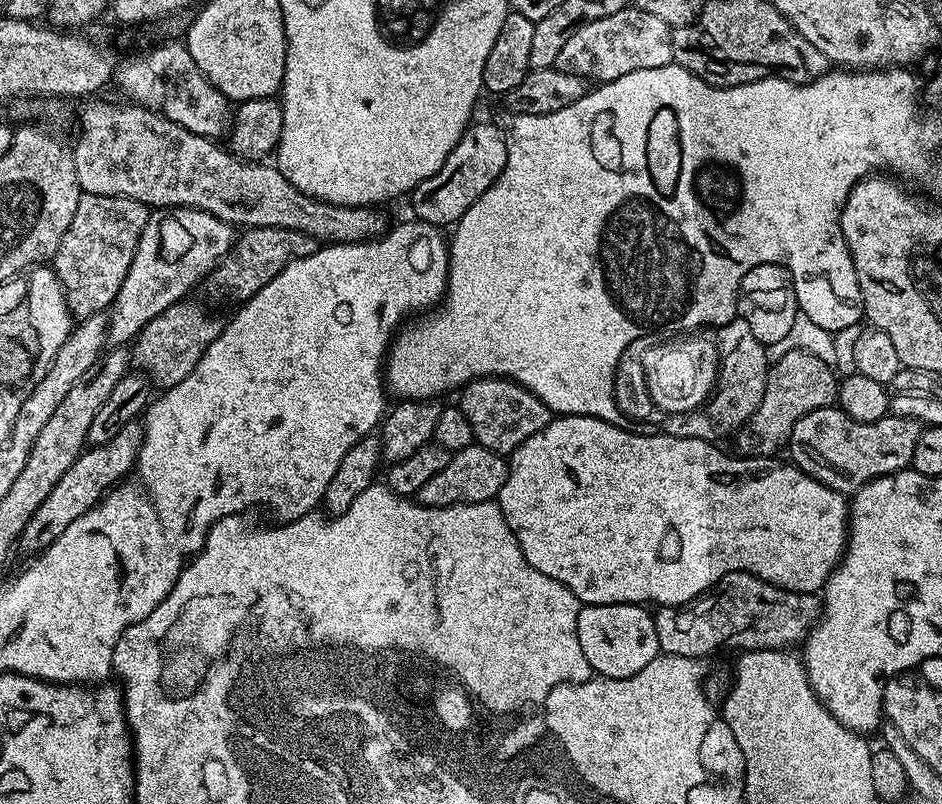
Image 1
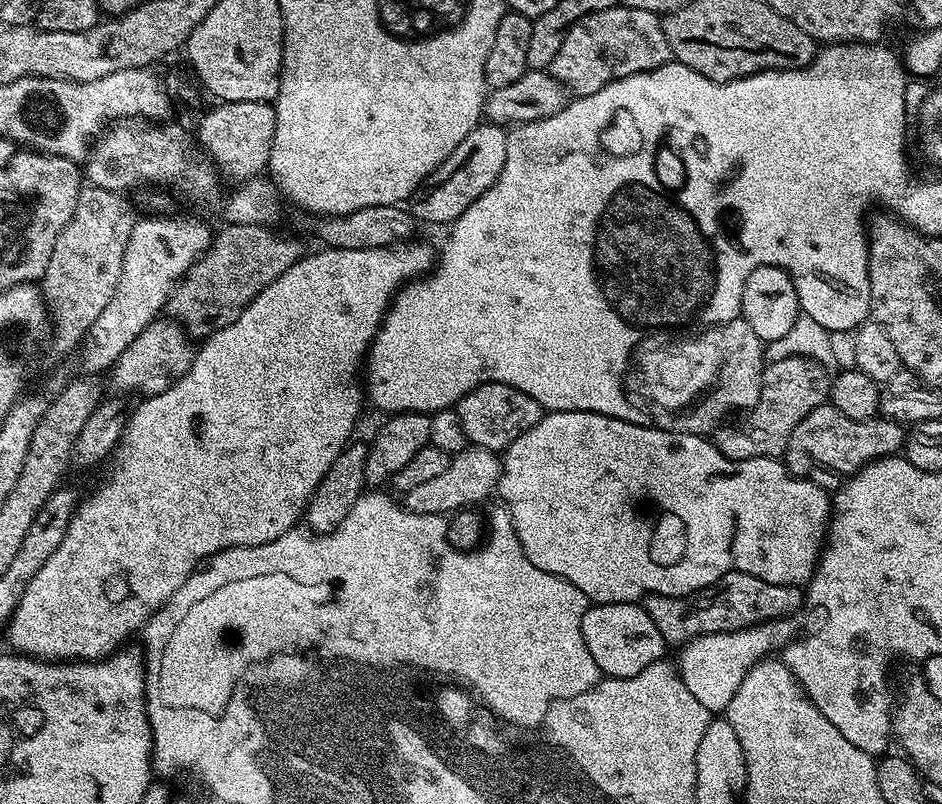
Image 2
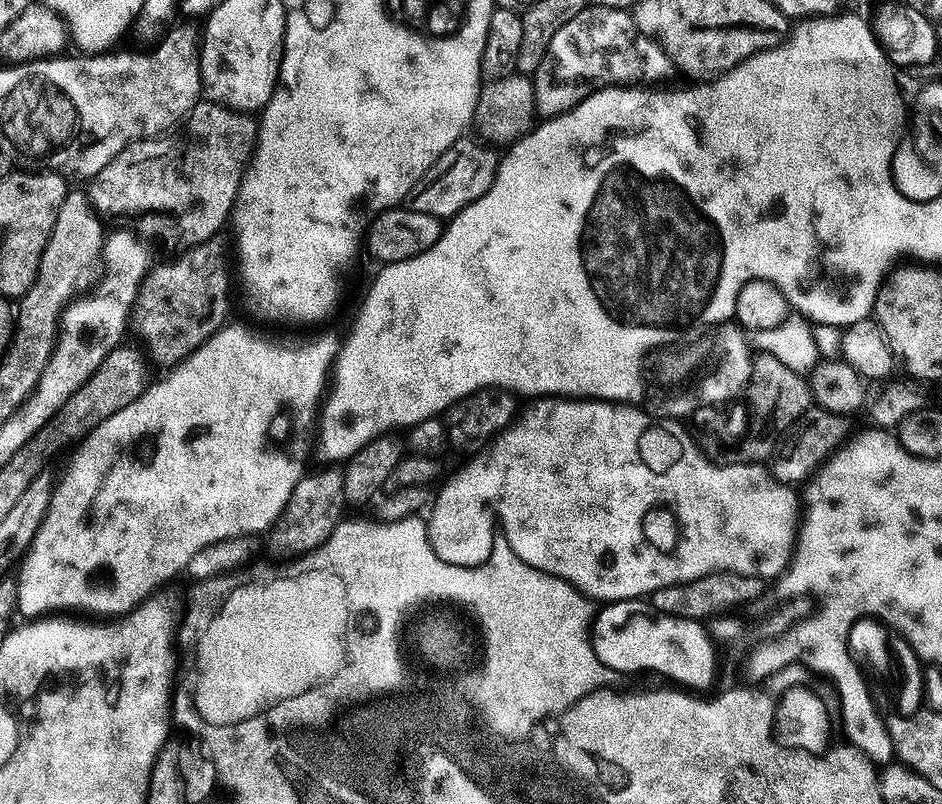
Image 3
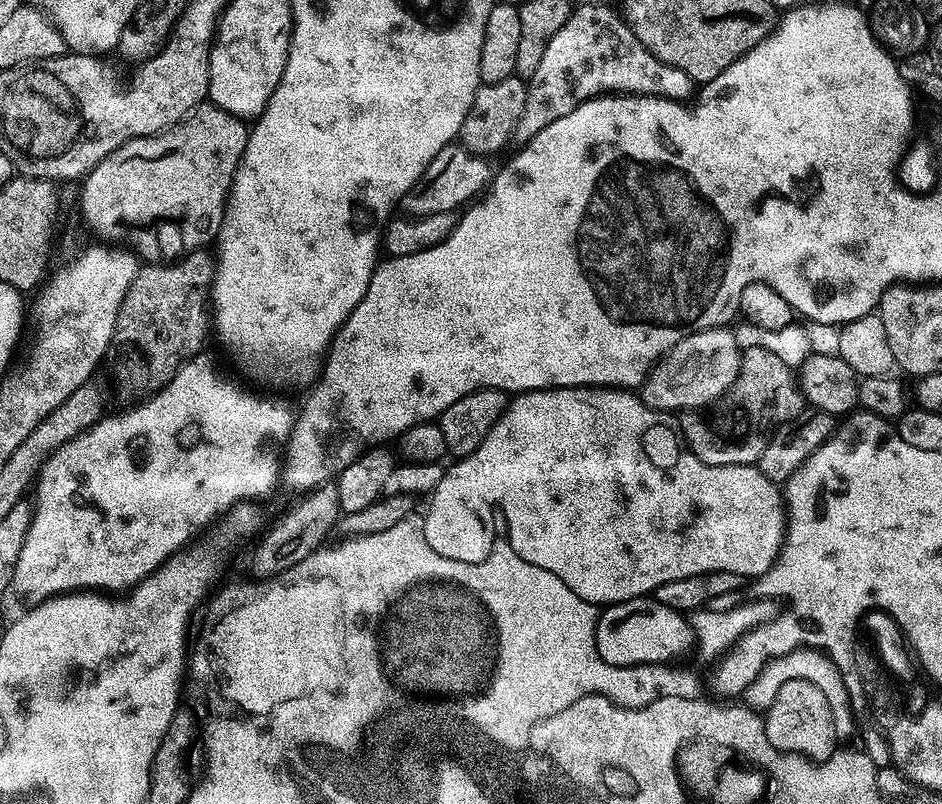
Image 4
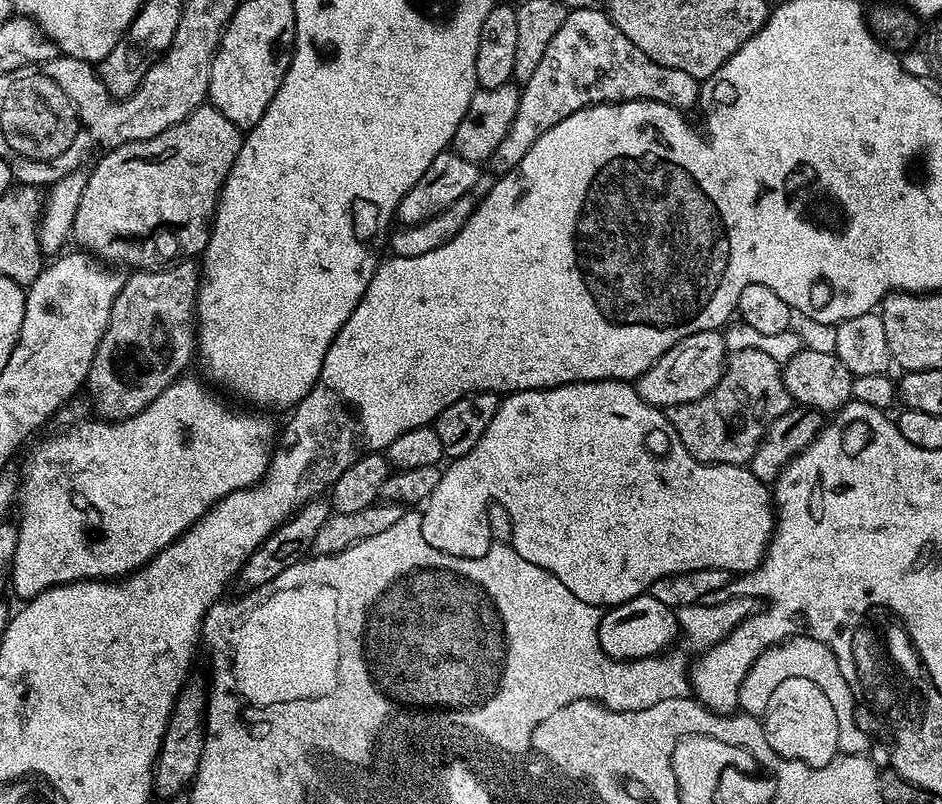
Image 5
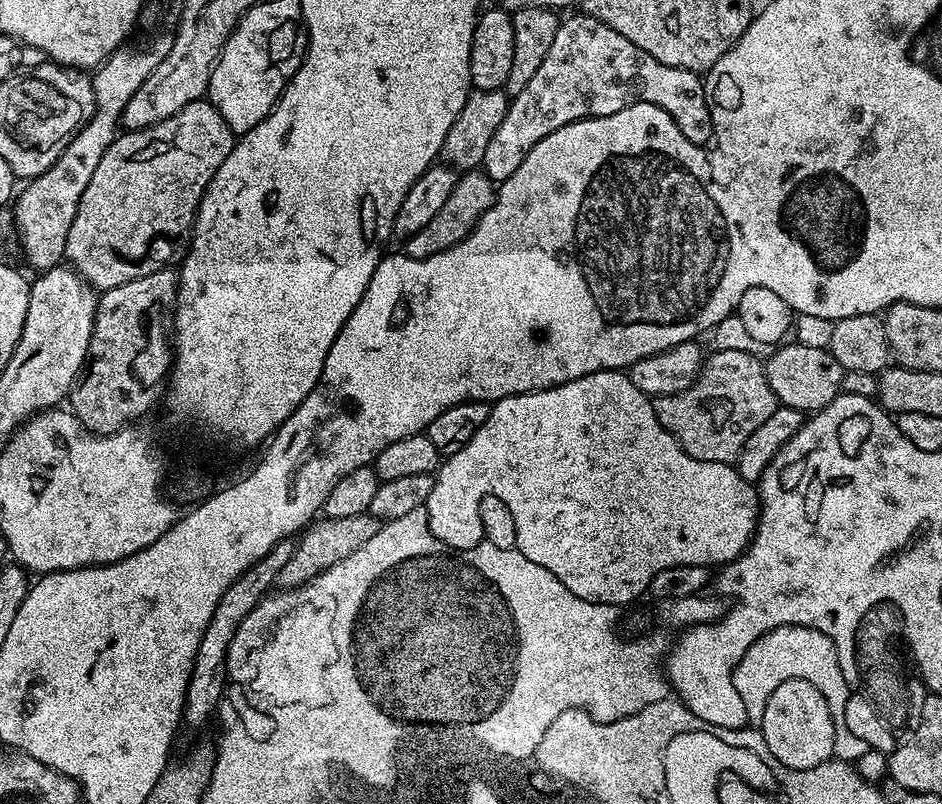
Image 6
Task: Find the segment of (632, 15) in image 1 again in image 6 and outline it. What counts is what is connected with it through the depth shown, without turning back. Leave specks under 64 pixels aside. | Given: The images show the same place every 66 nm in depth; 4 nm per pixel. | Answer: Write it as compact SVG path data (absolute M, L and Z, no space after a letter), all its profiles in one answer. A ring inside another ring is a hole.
M583 14L572 15L576 16L570 17L569 20L561 19L558 34L554 34L554 42L550 42L550 51L546 53L546 58L542 58L542 66L538 66L534 78L526 82L524 89L517 96L511 97L506 118L502 118L498 130L494 130L494 136L487 143L482 171L489 180L503 182L510 178L510 174L514 174L514 170L522 166L532 147L542 138L557 132L559 128L565 128L576 120L609 116L637 102L652 104L656 108L666 110L668 117L690 142L704 146L713 139L710 106L704 93L703 79L697 73L668 66L658 62L658 58L650 58L650 54L646 54L646 50L638 50L638 46L634 46L630 38L622 38L618 30L610 30L610 26L594 18Z

